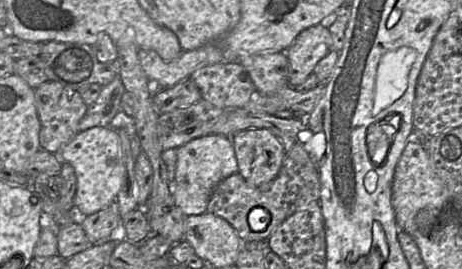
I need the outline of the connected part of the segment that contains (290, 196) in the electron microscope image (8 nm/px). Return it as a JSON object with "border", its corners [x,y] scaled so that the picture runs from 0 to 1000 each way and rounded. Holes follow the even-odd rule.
{"border":[[[617,572],[604,647],[582,684],[548,691],[517,643],[485,665],[463,703],[448,788],[487,814],[526,900],[578,896],[617,814],[671,755],[690,751],[693,688],[688,610],[680,610],[673,595],[643,599]],[[556,770],[578,781],[584,796],[584,825],[569,862],[543,855],[537,822],[539,792]]]}

